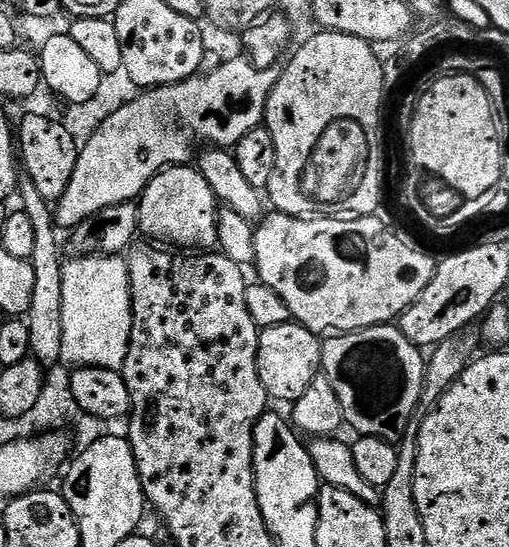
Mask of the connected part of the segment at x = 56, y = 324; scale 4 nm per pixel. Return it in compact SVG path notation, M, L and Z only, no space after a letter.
M27 176L18 182L18 197L22 200L22 211L30 218L34 229L34 254L31 261L34 266L35 282L31 308L27 314L28 329L30 330L30 354L46 368L57 365L61 361L62 352L62 246L58 244L58 226L49 201L42 198L38 188Z

